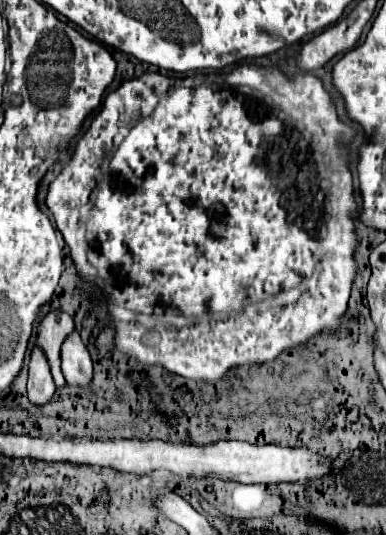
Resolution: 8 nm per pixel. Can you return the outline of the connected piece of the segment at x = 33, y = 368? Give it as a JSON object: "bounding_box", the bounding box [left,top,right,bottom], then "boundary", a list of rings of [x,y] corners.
{"bounding_box":[27,347,55,407],"boundary":[[[35,347],[31,353],[27,391],[29,391],[29,401],[37,407],[47,405],[55,395],[55,383],[53,383],[47,359],[43,357],[43,351],[39,347]]]}

